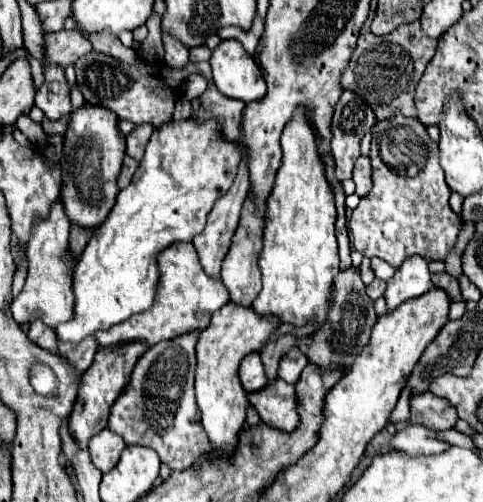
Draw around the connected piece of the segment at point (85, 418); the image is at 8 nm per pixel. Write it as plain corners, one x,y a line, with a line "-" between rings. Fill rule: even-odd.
133,343
133,345
115,345
115,347
99,347
93,365
85,371
85,381
81,383
81,393
77,395
77,401
73,405
73,411
69,415
69,433
79,443
81,449
87,449
87,443
93,435
101,433
107,427
109,409
117,395
125,389
125,385
131,379
131,371
137,363
137,359
149,349
145,343

